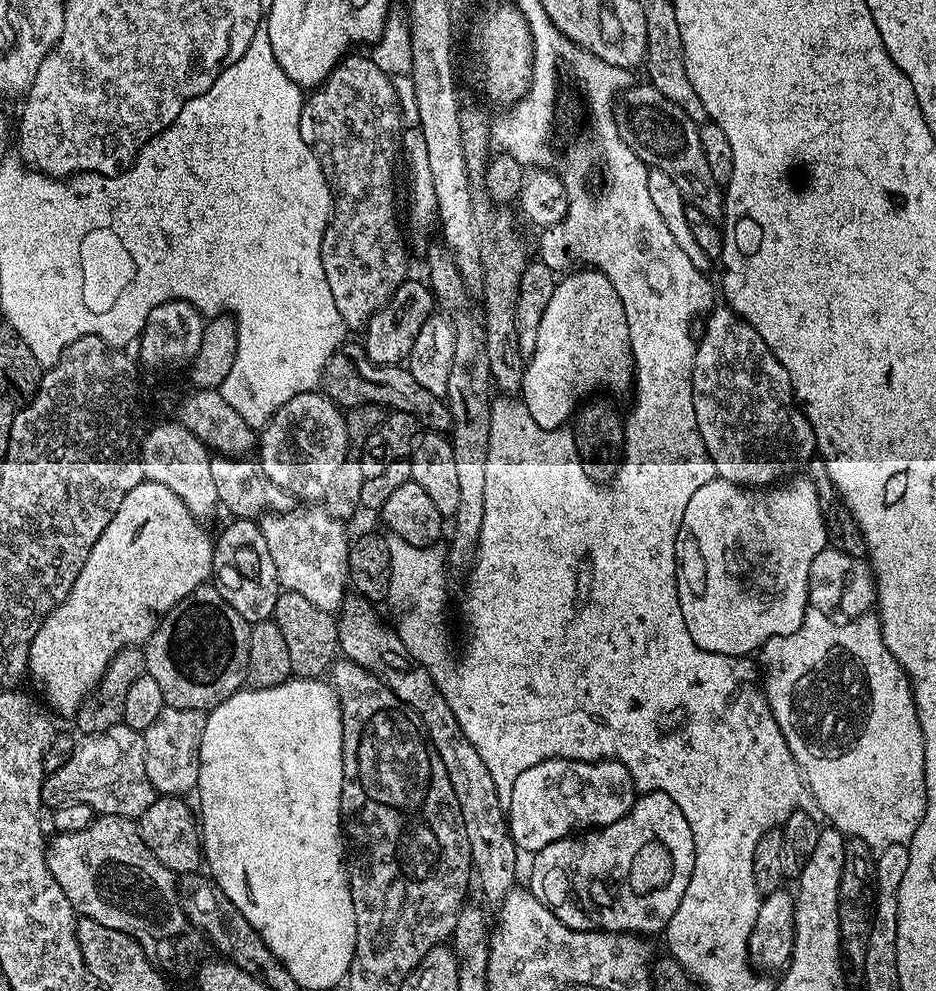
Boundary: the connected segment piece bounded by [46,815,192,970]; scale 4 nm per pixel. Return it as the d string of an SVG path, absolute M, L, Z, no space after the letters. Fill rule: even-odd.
M97 815L86 830L53 835L46 855L54 882L62 886L62 894L80 916L134 938L161 970L176 968L183 962L192 940L180 936L182 910L177 903L172 904L172 883L178 880L177 873L158 862L144 845L140 825L133 817Z

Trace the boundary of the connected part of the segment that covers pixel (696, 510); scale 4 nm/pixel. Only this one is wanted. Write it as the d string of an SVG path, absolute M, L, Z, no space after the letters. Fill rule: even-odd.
M719 478L706 482L706 486L690 497L690 503L686 506L686 514L682 514L682 526L678 530L676 539L676 597L682 606L682 618L686 622L686 630L690 630L690 638L702 650L710 650L714 654L726 654L727 656L751 657L759 650L771 636L785 636L802 624L804 613L808 611L808 578L810 576L810 562L822 549L829 547L828 535L824 519L820 513L817 485L812 485L808 480L792 478L787 482L777 483L775 486L748 487L735 484L729 480Z

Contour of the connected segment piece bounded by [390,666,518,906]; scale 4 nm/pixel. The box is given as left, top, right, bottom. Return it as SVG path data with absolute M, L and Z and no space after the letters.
M412 666L409 672L396 672L392 680L390 679L390 687L415 712L429 742L434 746L434 750L438 750L438 758L442 758L442 766L446 766L446 778L450 778L450 786L454 786L458 810L462 810L462 822L466 826L466 838L470 842L472 866L475 875L480 875L480 888L492 906L499 905L517 881L515 878L518 849L512 841L506 808L498 798L494 778L490 778L490 770L486 770L486 762L482 762L478 750L470 746L470 738L462 734L458 718L454 718L446 698L442 698L428 671L419 666Z

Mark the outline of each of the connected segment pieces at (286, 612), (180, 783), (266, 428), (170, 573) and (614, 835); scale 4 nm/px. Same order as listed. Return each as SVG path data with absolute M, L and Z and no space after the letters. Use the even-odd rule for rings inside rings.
M281 591L272 611L278 630L286 642L290 654L292 676L296 678L320 678L331 669L338 656L337 617L326 610L318 610L314 602L302 598L302 594Z
M165 706L162 714L158 714L158 722L154 722L154 726L143 732L146 774L157 793L188 794L184 792L191 793L195 789L200 769L200 747L205 719L205 713L202 712Z
M319 391L290 398L290 402L283 404L263 425L258 436L258 459L262 470L266 470L266 478L297 501L323 501L326 486L330 486L334 474L338 474L338 466L350 456L344 417L345 413Z
M141 480L138 486L134 486L134 490L130 490L130 494L126 494L126 498L122 498L122 506L118 506L114 518L110 518L110 526L106 526L106 530L102 530L98 542L94 542L94 546L90 550L86 562L74 582L74 586L68 592L68 596L65 600L61 600L59 604L55 605L41 619L40 628L34 634L32 644L28 648L27 675L30 677L30 680L32 676L33 682L40 687L40 692L44 695L45 700L43 700L43 703L57 717L59 717L58 715L68 716L68 718L75 717L76 711L84 706L84 700L95 690L96 683L102 678L106 666L110 666L113 658L124 648L143 645L148 637L151 636L152 631L156 629L159 617L165 616L176 603L182 598L189 596L195 588L209 583L212 574L214 540L211 535L208 537L208 532L204 528L207 527L201 521L197 520L196 517L192 516L190 510L186 510L182 498L178 498L178 494L174 494L174 490L166 490L166 486L162 486L153 480Z
M645 792L637 795L636 801L632 804L632 809L622 818L618 818L618 822L607 824L604 828L594 828L581 831L579 834L563 836L558 842L550 842L550 846L535 852L531 857L532 873L529 874L526 884L534 894L534 898L538 898L538 902L546 905L562 923L574 930L579 932L623 930L628 934L648 934L644 932L652 932L655 928L663 929L667 925L668 919L678 910L678 902L682 902L682 894L686 890L686 886L690 882L690 874L694 870L695 857L694 838L690 830L690 822L686 822L682 810L678 810L678 806L674 806L674 802L666 794Z

